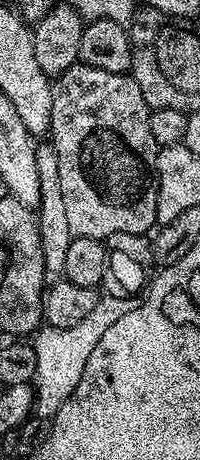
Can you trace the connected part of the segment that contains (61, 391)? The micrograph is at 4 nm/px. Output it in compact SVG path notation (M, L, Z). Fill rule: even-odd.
M101 295L98 306L94 306L89 316L82 318L82 322L77 322L74 326L65 328L44 326L35 333L32 344L34 354L38 358L38 370L34 381L35 415L51 418L58 414L58 410L62 410L66 398L74 394L74 386L82 382L82 370L86 370L86 362L90 362L90 353L94 350L94 346L98 346L102 334L106 334L106 330L110 330L110 326L114 326L114 322L118 322L122 314L136 308L135 299L116 296Z

